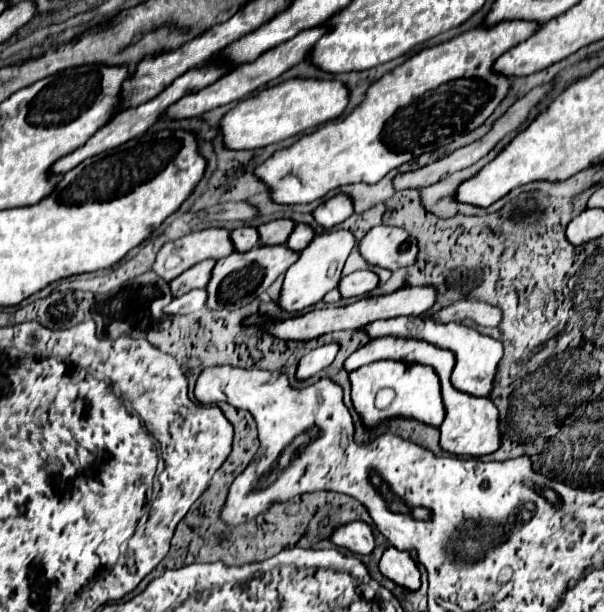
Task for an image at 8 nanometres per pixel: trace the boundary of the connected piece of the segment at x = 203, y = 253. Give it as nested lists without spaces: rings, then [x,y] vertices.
[[[211,227],[165,243],[157,253],[153,271],[165,281],[173,281],[203,259],[227,257],[233,253],[233,241],[229,241],[229,233],[231,231],[227,229]]]

